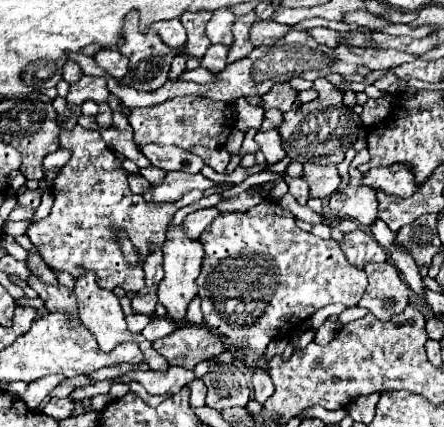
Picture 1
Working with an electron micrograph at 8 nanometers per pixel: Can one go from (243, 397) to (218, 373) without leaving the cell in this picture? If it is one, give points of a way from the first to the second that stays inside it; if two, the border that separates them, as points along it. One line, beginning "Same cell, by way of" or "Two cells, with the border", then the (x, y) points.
Same cell, by way of (229, 386)

